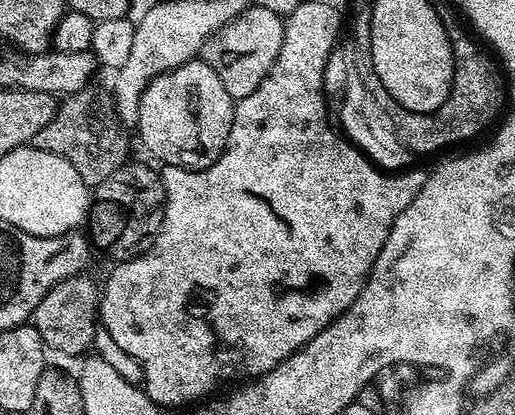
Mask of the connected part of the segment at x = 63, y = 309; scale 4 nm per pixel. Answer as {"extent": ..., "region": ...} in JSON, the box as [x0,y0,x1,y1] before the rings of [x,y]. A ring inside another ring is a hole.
{"extent":[30,274,101,354],"region":[[[76,274],[73,278],[62,280],[42,296],[38,308],[33,312],[30,319],[31,325],[35,326],[38,336],[42,336],[45,347],[49,351],[57,350],[60,354],[89,353],[92,341],[98,334],[98,315],[100,313],[101,291],[84,274]]]}

